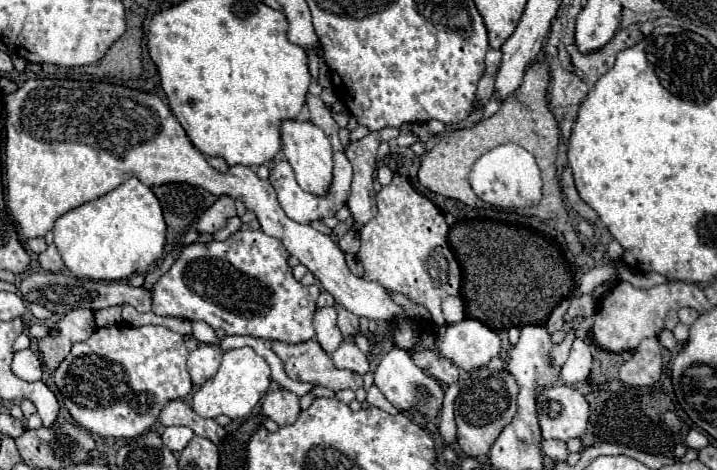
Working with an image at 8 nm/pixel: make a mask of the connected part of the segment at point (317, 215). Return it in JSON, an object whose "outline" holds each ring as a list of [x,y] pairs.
{"outline":[[[335,152],[333,154],[333,182],[327,190],[327,194],[319,196],[319,194],[311,194],[311,192],[305,192],[299,188],[299,184],[295,182],[295,174],[293,174],[293,168],[289,162],[281,160],[275,164],[275,168],[269,176],[275,192],[277,192],[277,198],[279,198],[279,204],[281,208],[285,210],[285,214],[299,222],[299,224],[309,224],[313,220],[323,220],[327,216],[335,216],[339,208],[343,208],[347,204],[347,198],[349,198],[349,184],[351,184],[351,176],[353,176],[353,170],[351,170],[351,162],[347,160],[347,156],[343,152]]]}

